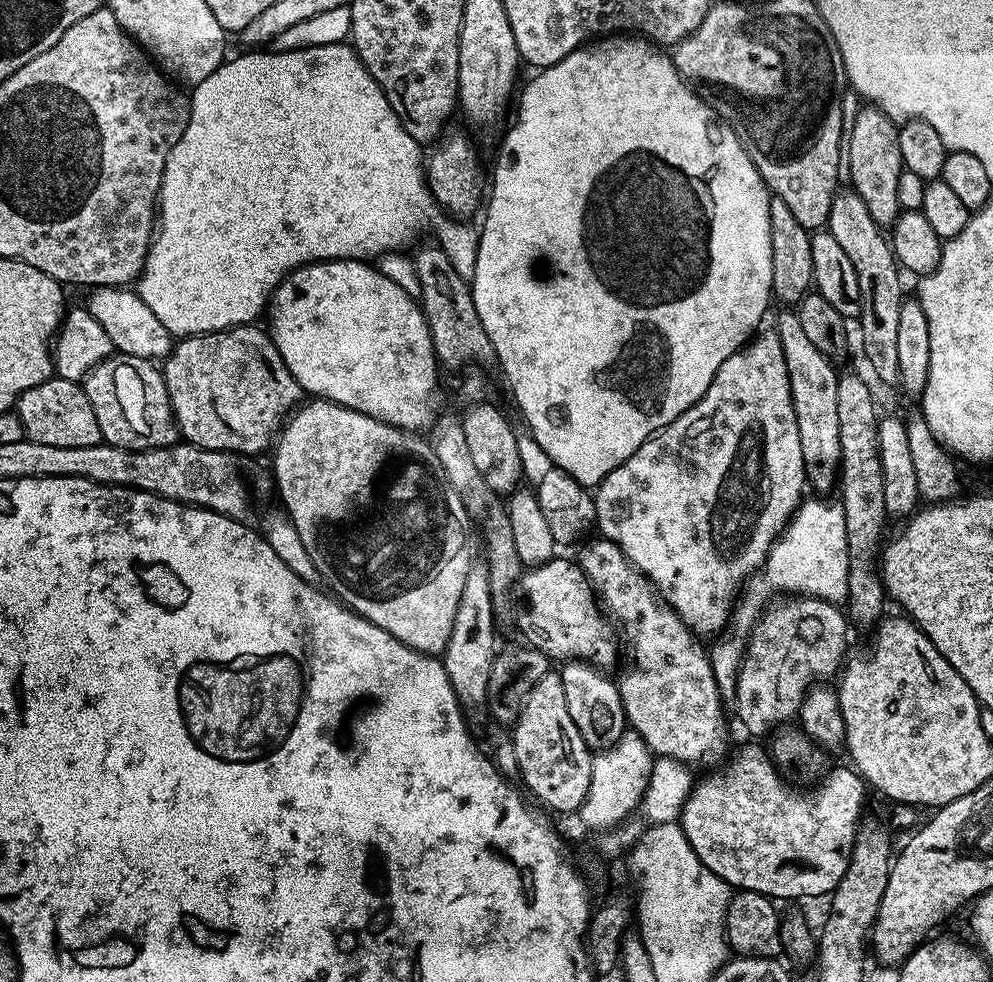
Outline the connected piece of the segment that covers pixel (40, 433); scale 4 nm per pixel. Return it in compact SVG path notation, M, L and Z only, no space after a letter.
M53 378L42 382L16 399L14 411L22 422L25 437L34 442L46 442L46 446L94 446L101 443L94 406L90 406L90 398L86 398L77 381Z

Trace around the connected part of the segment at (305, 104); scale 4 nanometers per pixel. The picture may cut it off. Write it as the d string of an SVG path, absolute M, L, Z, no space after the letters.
M345 42L343 44L295 48L289 52L248 50L245 56L236 56L233 60L232 57L225 59L224 63L220 65L220 68L214 70L214 74L210 74L210 78L206 78L201 84L195 85L193 92L196 93L191 93L190 96L192 109L190 110L188 125L182 134L182 138L178 138L178 142L170 150L168 161L164 167L164 177L162 178L160 199L158 201L158 231L155 233L152 246L148 250L148 257L144 263L144 270L141 272L138 281L138 295L142 298L142 302L146 302L146 306L150 306L150 310L154 310L154 318L158 318L158 322L162 322L162 326L166 326L166 330L172 333L173 337L200 336L204 332L221 332L227 328L237 328L240 324L256 324L257 321L259 321L259 316L263 317L265 315L272 298L272 293L275 292L278 285L284 281L284 277L290 275L296 268L303 268L305 264L317 264L320 260L362 260L368 262L373 258L386 256L390 252L400 252L401 250L407 249L404 247L406 247L411 240L419 238L420 231L430 231L431 228L435 226L440 212L442 213L441 205L436 203L436 199L432 196L432 191L428 188L426 179L426 156L422 151L421 144L414 138L410 138L410 134L406 134L404 121L400 119L400 115L390 106L390 102L384 93L384 87L373 78L370 74L370 70L360 61L351 43Z

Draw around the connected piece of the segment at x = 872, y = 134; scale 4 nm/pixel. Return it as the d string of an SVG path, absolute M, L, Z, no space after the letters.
M864 106L859 109L850 137L850 172L848 180L851 189L861 196L870 216L879 226L896 223L902 209L898 202L898 178L905 171L902 150L898 150L897 121L891 120L881 108Z

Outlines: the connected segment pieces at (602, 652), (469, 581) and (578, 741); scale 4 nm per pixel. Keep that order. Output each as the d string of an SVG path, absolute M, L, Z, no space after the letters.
M553 558L537 568L529 568L523 573L524 605L520 608L520 632L525 636L527 647L542 650L549 661L587 662L601 670L609 670L616 664L616 644L618 632L613 621L602 611L592 584L584 576L579 563Z
M474 566L466 578L466 586L462 586L462 602L458 602L458 614L454 616L454 630L450 632L450 642L442 653L442 663L446 674L450 678L452 688L456 692L456 697L460 699L461 705L468 710L471 710L471 708L483 709L488 703L490 670L492 669L492 660L496 657L498 651L496 622L492 618L492 603L494 603L494 597L490 590L488 573L483 567Z
M549 670L542 678L538 678L538 686L530 690L526 702L522 706L516 723L511 725L510 733L514 744L515 757L518 760L519 779L523 787L533 792L542 803L556 812L579 813L586 802L587 790L590 788L591 764L593 749L578 734L578 726L574 726L574 718L570 718L570 709L566 707L566 690L559 671Z

